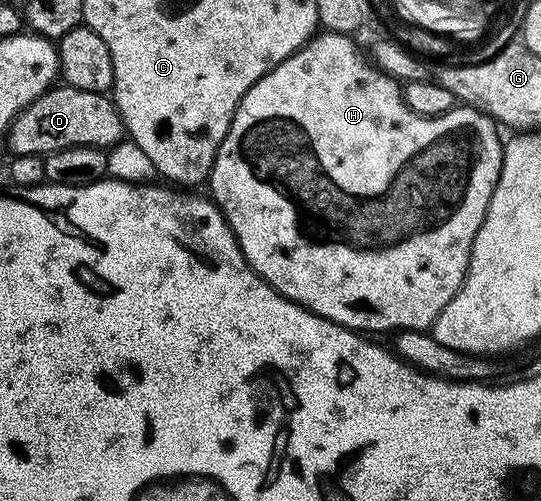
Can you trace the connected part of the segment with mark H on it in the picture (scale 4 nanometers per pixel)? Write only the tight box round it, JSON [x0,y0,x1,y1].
[209,31,505,334]

